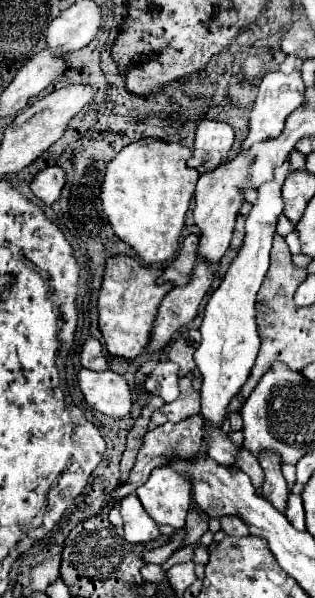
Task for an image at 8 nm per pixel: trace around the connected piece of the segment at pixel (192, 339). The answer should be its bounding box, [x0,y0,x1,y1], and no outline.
[169,329,201,377]

